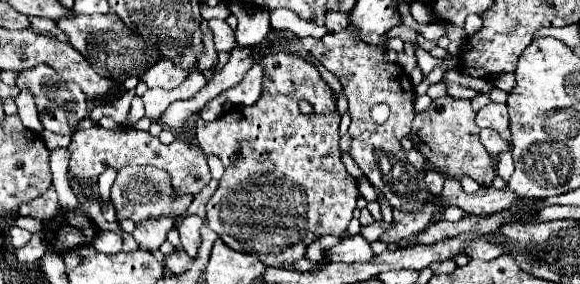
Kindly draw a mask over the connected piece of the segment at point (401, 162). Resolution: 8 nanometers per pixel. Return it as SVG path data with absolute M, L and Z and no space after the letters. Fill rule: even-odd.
M341 29L339 33L327 33L321 39L307 37L301 43L305 45L307 53L319 59L323 67L327 67L341 81L351 113L351 125L347 131L351 137L351 157L363 169L365 177L387 197L393 209L399 211L421 209L425 199L429 197L429 191L423 181L423 173L419 173L415 167L409 165L407 155L401 149L401 139L409 135L411 123L415 119L415 107L413 107L415 93L407 73L397 63L391 63L385 49L363 41L351 29ZM377 103L391 105L391 117L383 125L377 125L369 117L371 107Z

